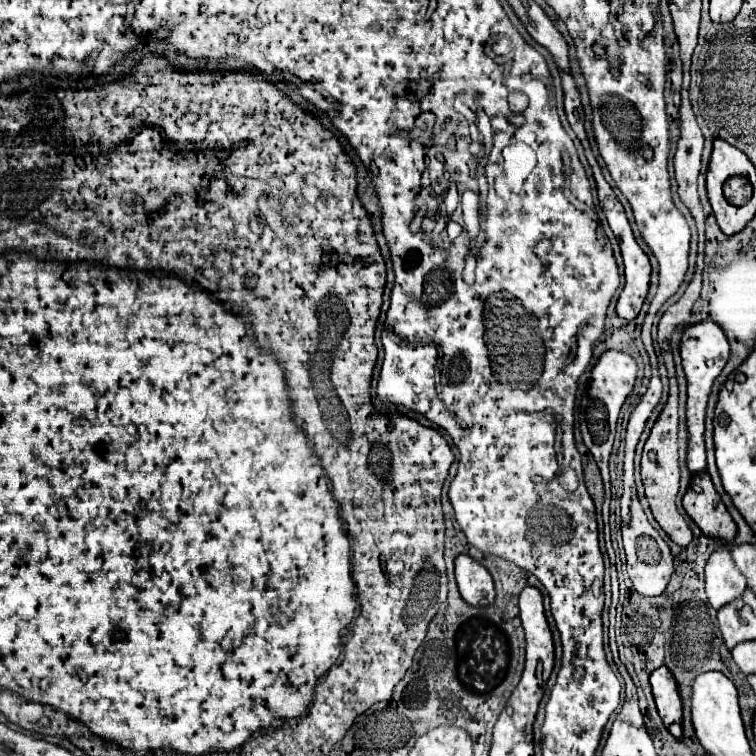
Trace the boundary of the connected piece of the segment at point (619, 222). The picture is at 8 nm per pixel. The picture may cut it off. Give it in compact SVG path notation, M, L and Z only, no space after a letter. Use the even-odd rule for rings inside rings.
M606 213L606 219L610 223L610 229L616 233L616 239L620 243L622 257L624 257L624 267L626 267L626 271L624 271L626 283L618 297L616 313L622 319L632 321L640 313L642 303L648 295L650 271L652 271L650 259L642 251L642 247L636 243L630 223L626 219L626 213Z

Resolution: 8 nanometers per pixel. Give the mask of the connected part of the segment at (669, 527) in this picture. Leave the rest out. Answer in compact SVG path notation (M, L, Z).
M668 359L664 361L666 369L668 369L668 379L670 379L670 393L668 393L668 401L662 409L662 413L658 415L650 437L644 445L642 451L642 481L644 481L644 489L646 489L646 499L650 503L652 515L658 521L658 525L668 533L668 537L680 545L686 547L692 541L692 531L688 527L688 523L684 521L684 517L678 513L676 509L676 493L678 493L678 481L680 481L680 469L678 469L678 385L676 385L676 377L674 377L674 361Z

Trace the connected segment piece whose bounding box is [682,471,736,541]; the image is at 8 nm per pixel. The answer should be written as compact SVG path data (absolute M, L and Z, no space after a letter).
M706 471L700 475L692 475L688 491L682 499L686 513L694 519L694 523L708 537L718 537L724 541L732 541L736 535L736 523L730 517L726 505L716 493L712 479Z

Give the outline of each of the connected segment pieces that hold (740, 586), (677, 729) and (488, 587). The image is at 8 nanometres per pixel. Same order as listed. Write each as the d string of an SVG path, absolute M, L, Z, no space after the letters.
M728 545L718 547L706 563L706 595L714 609L734 601L746 589L744 575L734 567Z
M662 665L650 675L650 683L652 683L652 693L656 699L658 713L666 729L676 739L682 739L682 699L676 679L670 675L668 667Z
M458 555L454 563L462 599L470 605L494 603L494 583L488 569L478 561L474 561L470 555Z

